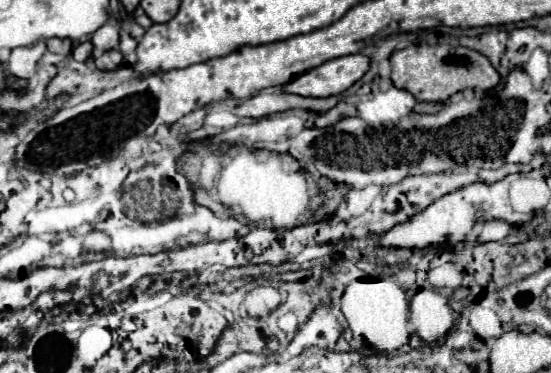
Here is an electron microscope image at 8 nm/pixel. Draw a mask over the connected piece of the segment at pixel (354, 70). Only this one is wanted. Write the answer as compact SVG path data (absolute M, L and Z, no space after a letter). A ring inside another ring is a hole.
M362 53L330 59L320 67L312 67L312 71L304 71L304 75L296 75L292 83L286 83L280 89L286 93L304 95L304 97L338 95L368 71L368 63L370 59Z

